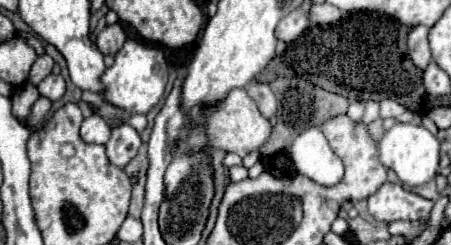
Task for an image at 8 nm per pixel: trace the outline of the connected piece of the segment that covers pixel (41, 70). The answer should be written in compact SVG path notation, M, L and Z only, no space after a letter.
M48 54L40 56L40 58L34 62L34 66L32 66L32 70L30 70L28 80L30 80L32 84L38 84L44 76L48 76L48 74L52 72L52 66L54 66L52 56L48 56Z

